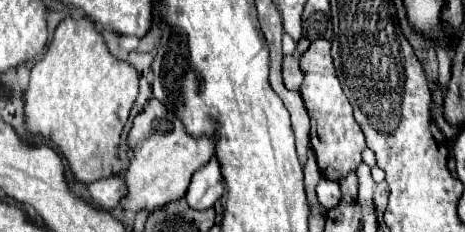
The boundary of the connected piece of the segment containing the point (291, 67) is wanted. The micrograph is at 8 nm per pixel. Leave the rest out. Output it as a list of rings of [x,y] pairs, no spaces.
[[[285,57],[285,61],[283,61],[283,77],[285,77],[285,87],[287,89],[299,91],[305,75],[301,71],[301,65],[299,65],[297,57]]]

